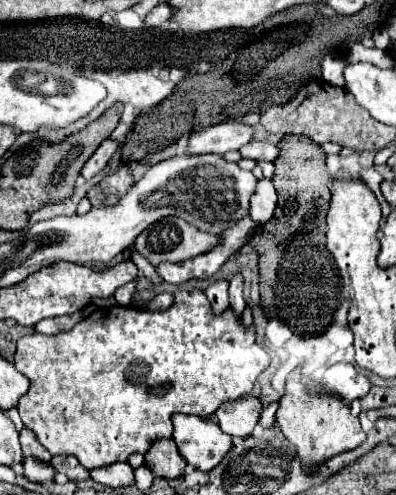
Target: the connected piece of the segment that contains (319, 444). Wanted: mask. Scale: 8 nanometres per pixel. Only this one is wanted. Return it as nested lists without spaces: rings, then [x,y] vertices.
[[[294,371],[288,377],[286,383],[286,393],[280,399],[280,407],[276,411],[276,423],[282,431],[282,435],[296,447],[296,455],[302,463],[304,473],[312,475],[322,463],[326,463],[328,459],[332,459],[334,455],[340,455],[344,451],[356,449],[364,439],[366,433],[360,427],[358,417],[350,415],[350,407],[340,403],[338,399],[326,395],[326,393],[306,393],[300,379],[298,371]]]

